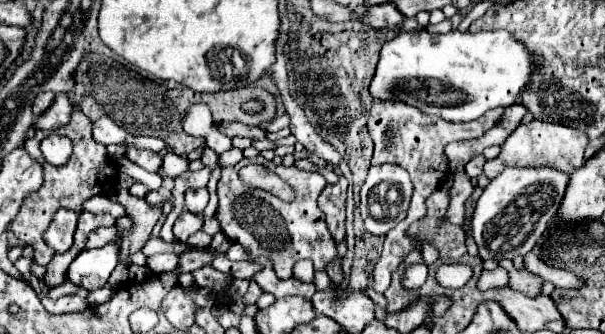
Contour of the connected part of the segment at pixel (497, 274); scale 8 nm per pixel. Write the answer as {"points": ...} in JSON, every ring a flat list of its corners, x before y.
{"points":[[497,267,495,271,483,271,477,285,479,285,481,291,509,287,509,273,507,273,507,269,503,269,503,267]]}

